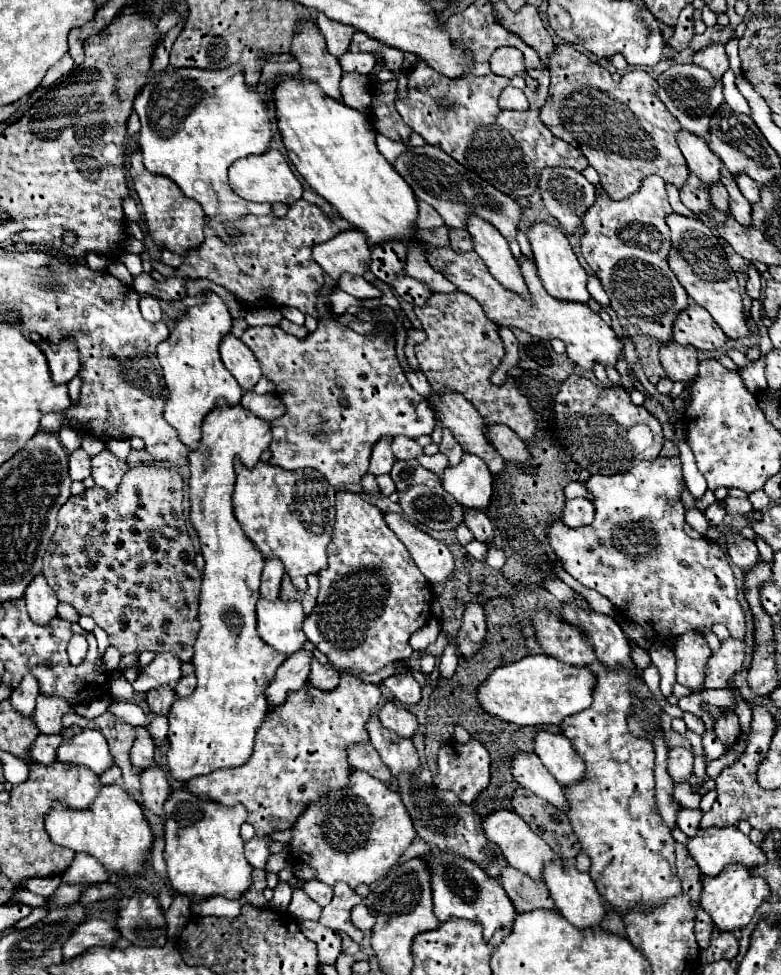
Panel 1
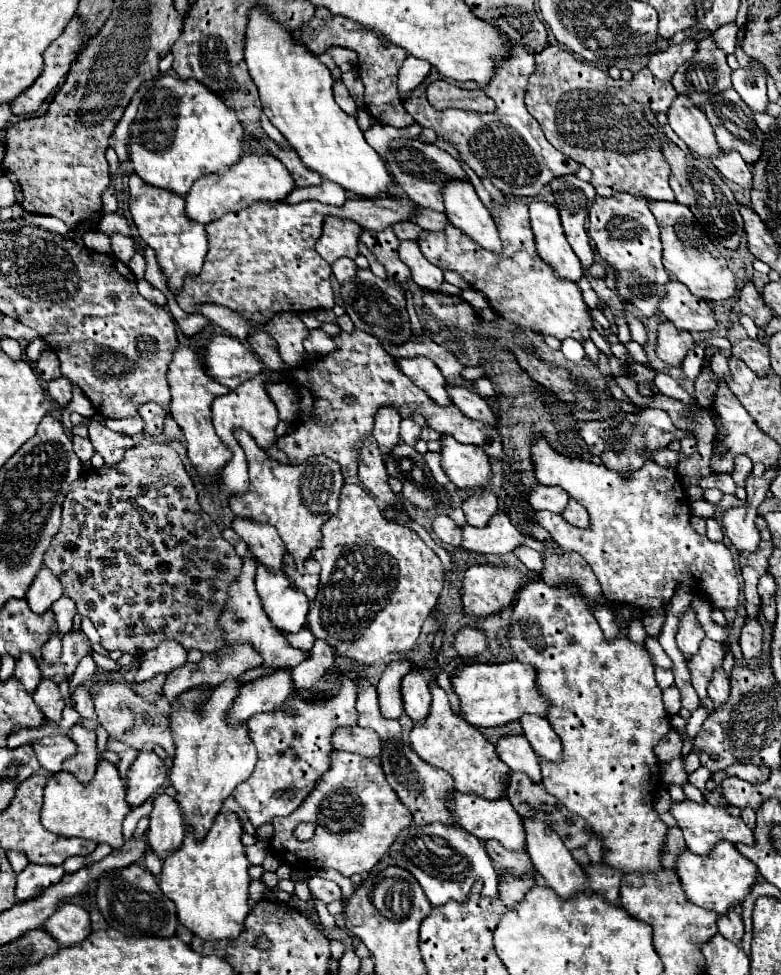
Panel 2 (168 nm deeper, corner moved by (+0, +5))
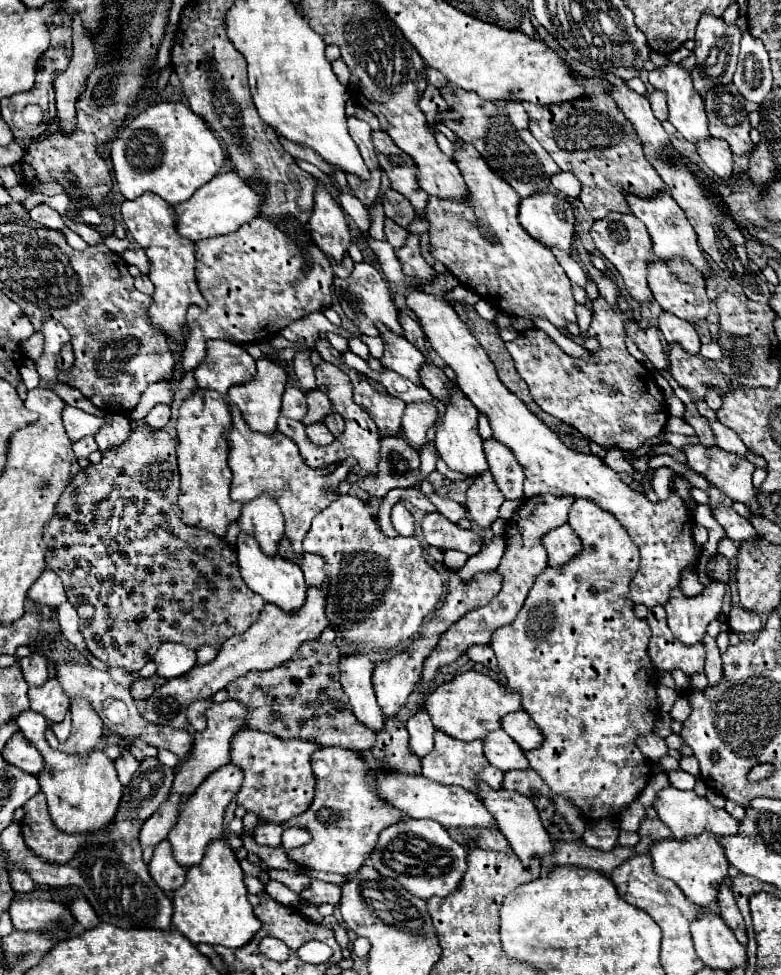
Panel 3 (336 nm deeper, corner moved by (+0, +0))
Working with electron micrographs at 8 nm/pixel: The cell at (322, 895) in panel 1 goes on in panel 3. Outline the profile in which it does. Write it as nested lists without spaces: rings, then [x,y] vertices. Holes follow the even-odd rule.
[[[310,881],[310,885],[300,893],[302,901],[308,901],[312,905],[322,905],[322,903],[340,903],[340,887],[334,883],[326,881]]]

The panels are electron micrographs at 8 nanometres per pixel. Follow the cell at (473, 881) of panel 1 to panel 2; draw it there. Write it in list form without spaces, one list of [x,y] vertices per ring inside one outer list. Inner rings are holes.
[[[428,824],[428,826],[408,826],[400,832],[390,848],[390,858],[396,866],[406,868],[424,888],[432,906],[442,906],[448,900],[466,902],[472,886],[482,880],[482,896],[498,898],[498,874],[488,858],[484,844],[458,826]]]

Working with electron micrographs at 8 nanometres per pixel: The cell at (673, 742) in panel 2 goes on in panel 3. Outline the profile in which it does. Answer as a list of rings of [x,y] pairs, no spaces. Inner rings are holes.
[[[654,733],[648,735],[640,735],[640,739],[636,739],[636,745],[640,747],[640,751],[646,755],[646,759],[650,761],[658,761],[662,755],[668,753],[666,741]]]

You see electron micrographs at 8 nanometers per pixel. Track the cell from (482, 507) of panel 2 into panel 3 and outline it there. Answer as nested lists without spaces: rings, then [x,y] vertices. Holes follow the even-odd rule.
[[[490,471],[480,473],[466,493],[466,509],[472,521],[482,529],[488,529],[496,521],[502,503],[504,495],[496,487]]]

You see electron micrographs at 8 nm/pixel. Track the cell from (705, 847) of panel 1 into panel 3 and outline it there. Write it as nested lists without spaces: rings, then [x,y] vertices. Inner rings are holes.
[[[668,785],[656,793],[656,801],[652,803],[652,807],[656,809],[658,817],[670,827],[676,839],[684,839],[686,835],[700,835],[704,831],[710,831],[718,837],[738,833],[738,821],[732,815],[728,815],[724,809],[714,807],[706,797],[698,797],[694,791],[680,791]]]

